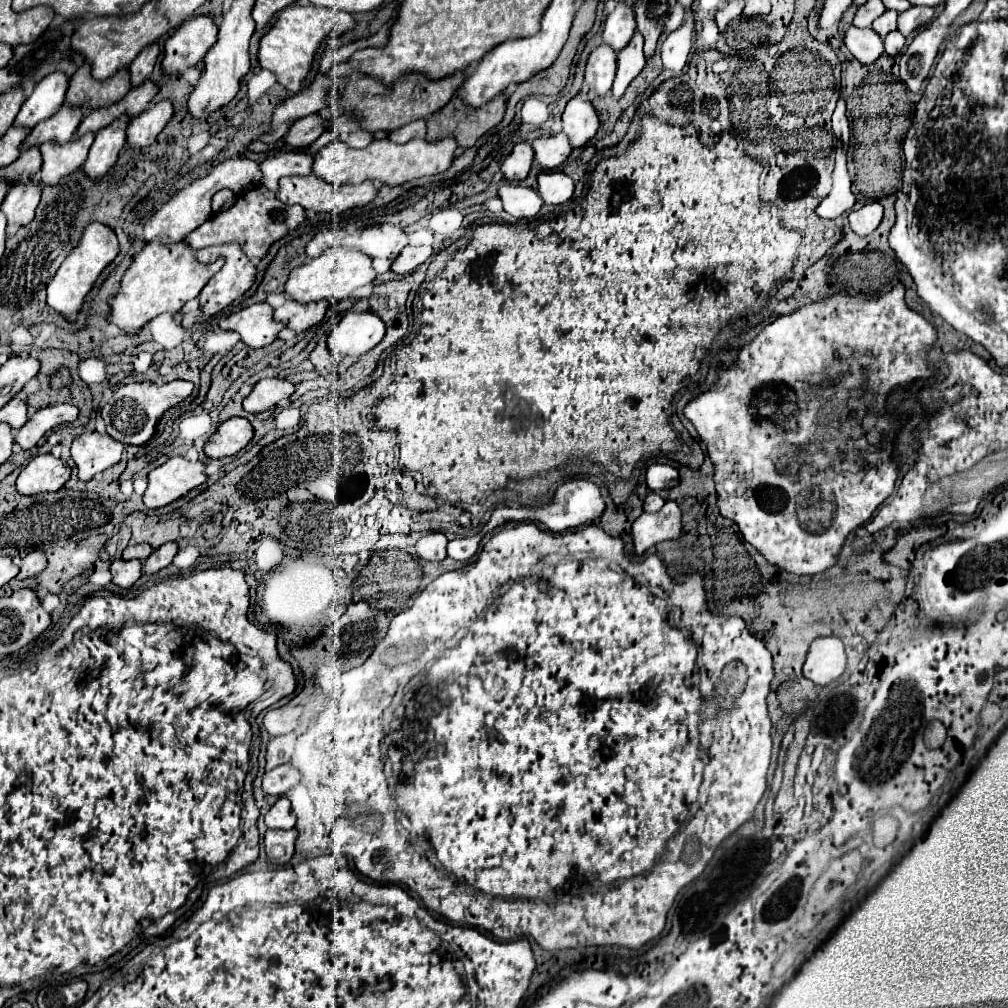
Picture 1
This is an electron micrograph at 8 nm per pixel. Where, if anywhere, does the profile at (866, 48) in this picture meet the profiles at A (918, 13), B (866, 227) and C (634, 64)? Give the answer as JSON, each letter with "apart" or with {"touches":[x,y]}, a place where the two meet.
{"A":"apart","B":"apart","C":"apart"}

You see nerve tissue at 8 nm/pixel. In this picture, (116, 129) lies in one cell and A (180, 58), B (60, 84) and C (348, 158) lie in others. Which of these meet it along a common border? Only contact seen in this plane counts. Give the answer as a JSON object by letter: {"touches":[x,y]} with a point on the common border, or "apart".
{"A":"apart","B":"apart","C":"apart"}

